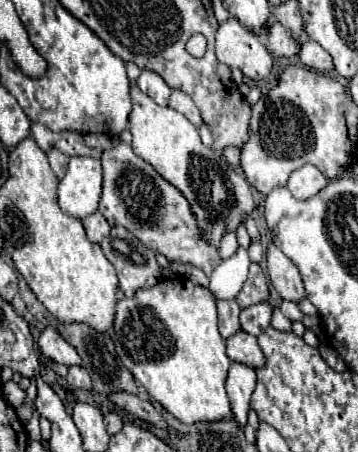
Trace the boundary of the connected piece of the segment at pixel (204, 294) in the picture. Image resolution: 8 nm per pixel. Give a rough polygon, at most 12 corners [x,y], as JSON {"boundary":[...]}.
{"boundary":[[182,277],[118,301],[124,367],[178,421],[234,419],[216,299]]}

